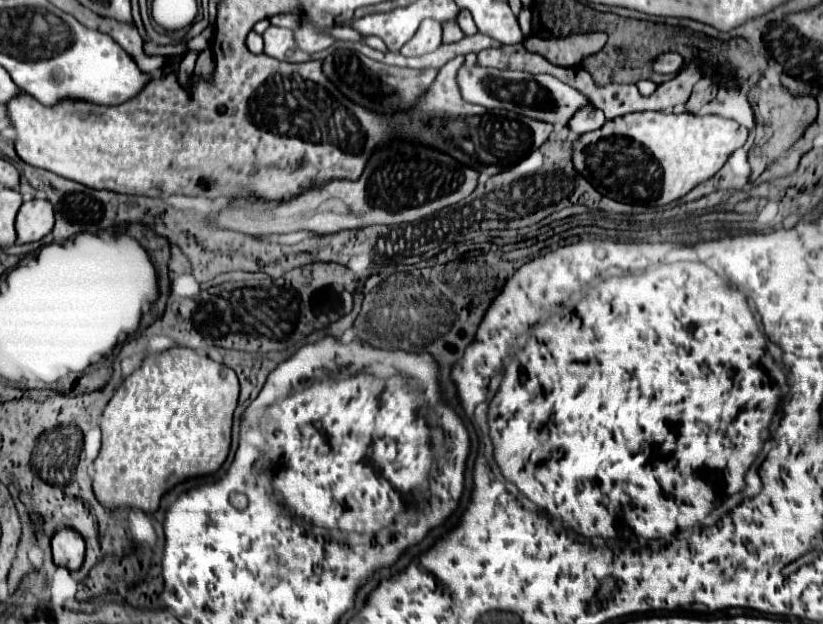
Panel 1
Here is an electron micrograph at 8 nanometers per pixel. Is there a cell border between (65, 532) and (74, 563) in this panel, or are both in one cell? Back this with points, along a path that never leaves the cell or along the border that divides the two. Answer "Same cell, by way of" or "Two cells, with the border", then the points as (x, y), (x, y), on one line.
Same cell, by way of (70, 548)

